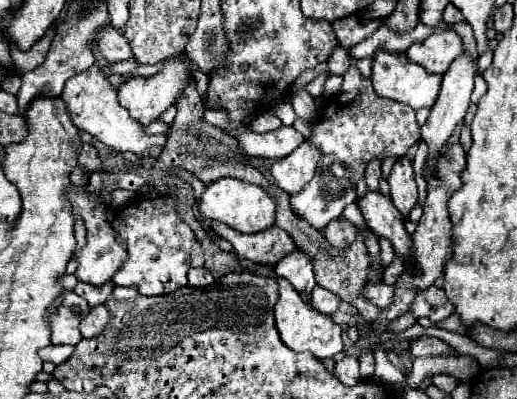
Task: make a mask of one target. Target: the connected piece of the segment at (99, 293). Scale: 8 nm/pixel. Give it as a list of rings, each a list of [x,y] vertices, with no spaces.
[[[77,282],[73,292],[79,294],[81,298],[85,298],[89,302],[89,306],[93,308],[93,306],[103,304],[109,298],[111,290],[113,290],[113,284],[109,284],[109,286],[107,284],[105,286],[91,286],[91,284],[85,284],[85,282]]]

